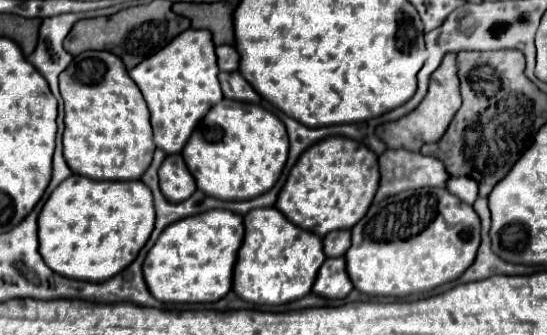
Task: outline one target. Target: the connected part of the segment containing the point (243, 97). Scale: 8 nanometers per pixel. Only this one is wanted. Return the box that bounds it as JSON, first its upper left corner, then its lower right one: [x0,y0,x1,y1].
[220,71,260,103]

